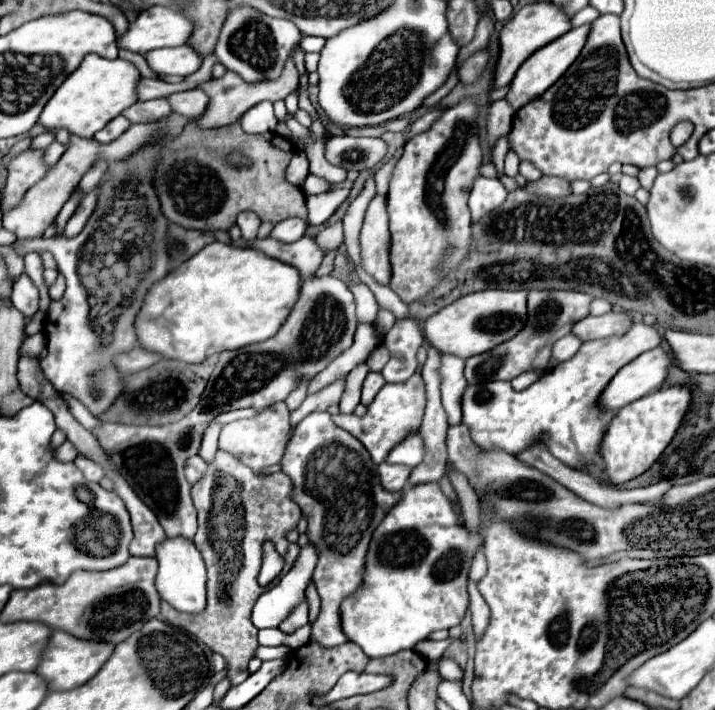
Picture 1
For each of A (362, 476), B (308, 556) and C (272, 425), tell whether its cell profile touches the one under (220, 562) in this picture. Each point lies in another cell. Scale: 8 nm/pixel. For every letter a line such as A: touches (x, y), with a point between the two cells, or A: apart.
A: touches (291, 490)
B: touches (270, 589)
C: touches (240, 461)

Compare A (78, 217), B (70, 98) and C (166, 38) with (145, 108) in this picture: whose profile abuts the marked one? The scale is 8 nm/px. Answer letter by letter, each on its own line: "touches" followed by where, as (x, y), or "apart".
A: apart
B: touches (130, 106)
C: apart

